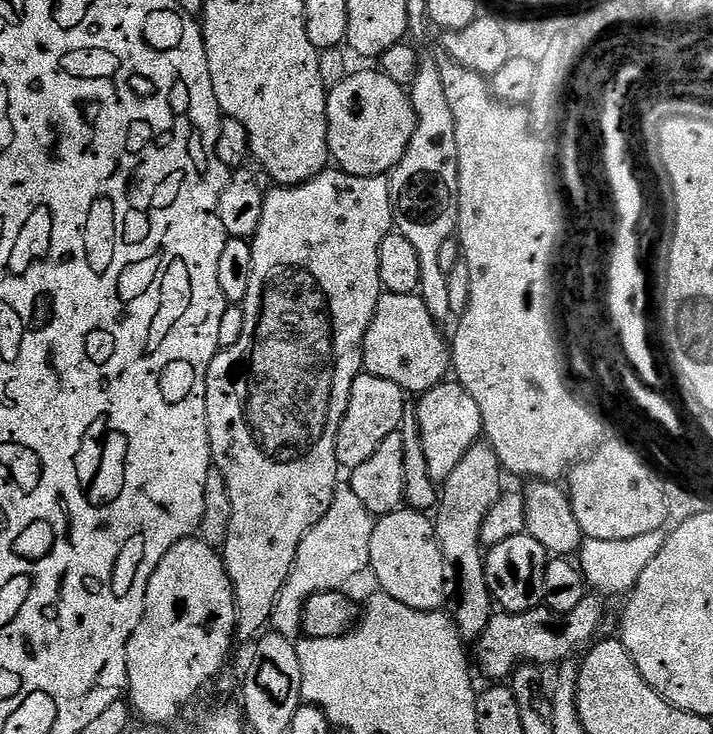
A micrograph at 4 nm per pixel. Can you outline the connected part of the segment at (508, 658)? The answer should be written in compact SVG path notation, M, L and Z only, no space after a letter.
M586 594L582 602L578 602L578 606L569 612L551 612L543 606L531 608L529 612L497 611L490 618L486 630L482 630L474 642L475 667L478 672L480 667L481 674L488 682L504 682L521 662L537 666L559 666L572 658L576 651L579 653L597 635L595 632L600 628L603 603L605 601L599 595Z

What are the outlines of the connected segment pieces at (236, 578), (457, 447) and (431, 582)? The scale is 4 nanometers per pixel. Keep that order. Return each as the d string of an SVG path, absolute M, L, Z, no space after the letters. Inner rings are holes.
M332 166L310 178L305 184L290 184L287 186L272 186L264 193L262 206L262 222L258 222L258 230L251 237L250 243L254 254L254 270L250 270L250 290L242 305L246 323L242 325L242 338L234 342L234 346L221 348L208 367L206 378L206 418L210 434L210 450L215 471L222 474L226 482L226 490L230 494L230 534L224 543L222 555L226 574L232 583L236 599L236 640L255 641L269 627L274 610L274 602L278 602L278 594L282 586L286 586L286 578L290 578L290 570L294 566L294 558L298 554L298 546L302 538L322 518L326 518L326 510L330 510L330 502L334 502L334 494L338 477L342 472L336 461L336 439L338 426L346 414L346 406L350 398L350 386L354 386L354 378L358 378L364 367L364 339L368 333L370 322L374 318L374 310L378 306L382 289L378 274L378 250L382 242L393 231L392 203L388 189L389 177L355 176L341 172Z
M441 382L432 387L415 401L416 417L418 418L418 430L422 434L422 450L426 454L426 470L430 470L430 478L437 486L443 485L446 478L450 478L452 471L462 462L466 450L470 450L481 439L484 431L482 414L478 410L478 402L470 398L470 394L458 382Z
M401 506L396 512L379 517L372 525L370 538L371 575L376 575L379 591L398 598L402 606L435 612L446 604L442 550L436 541L436 525L423 511Z

